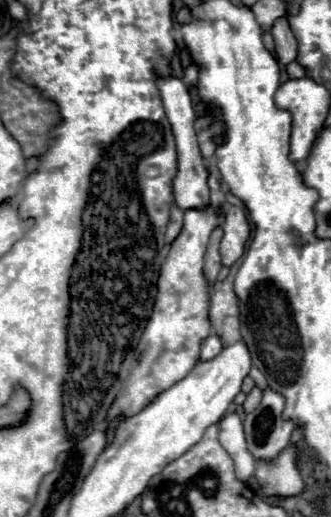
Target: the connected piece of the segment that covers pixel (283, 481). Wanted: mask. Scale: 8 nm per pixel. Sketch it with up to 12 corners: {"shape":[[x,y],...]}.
{"shape":[[293,447],[257,463],[265,495],[299,495],[305,485]]}

